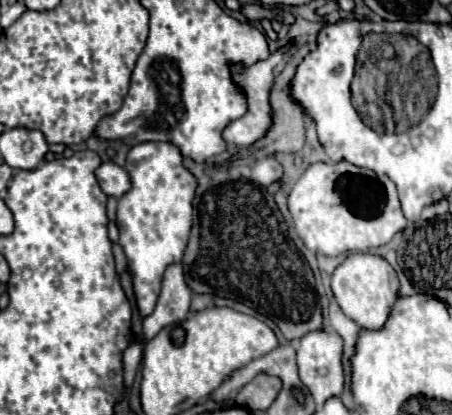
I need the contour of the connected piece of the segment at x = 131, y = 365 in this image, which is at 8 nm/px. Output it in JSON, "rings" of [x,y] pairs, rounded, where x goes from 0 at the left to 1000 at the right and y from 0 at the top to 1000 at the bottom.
{"rings":[[[290,829],[277,843],[277,853],[272,853],[272,872],[277,872],[277,935],[281,935],[281,945],[285,945],[290,925],[294,925],[308,867],[312,867],[312,834],[308,829]]]}

